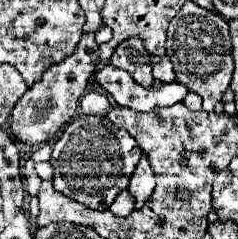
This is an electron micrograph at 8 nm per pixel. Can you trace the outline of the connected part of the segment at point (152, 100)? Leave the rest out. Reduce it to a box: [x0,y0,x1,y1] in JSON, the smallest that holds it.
[92,64,186,112]

